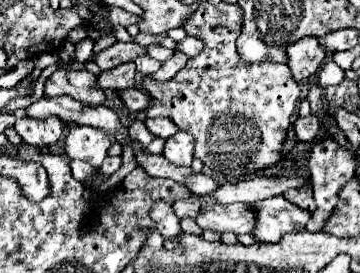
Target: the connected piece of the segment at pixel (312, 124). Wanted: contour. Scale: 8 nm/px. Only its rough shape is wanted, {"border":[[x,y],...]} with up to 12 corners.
{"border":[[313,114],[297,118],[293,130],[301,142],[313,142],[323,132]]}

